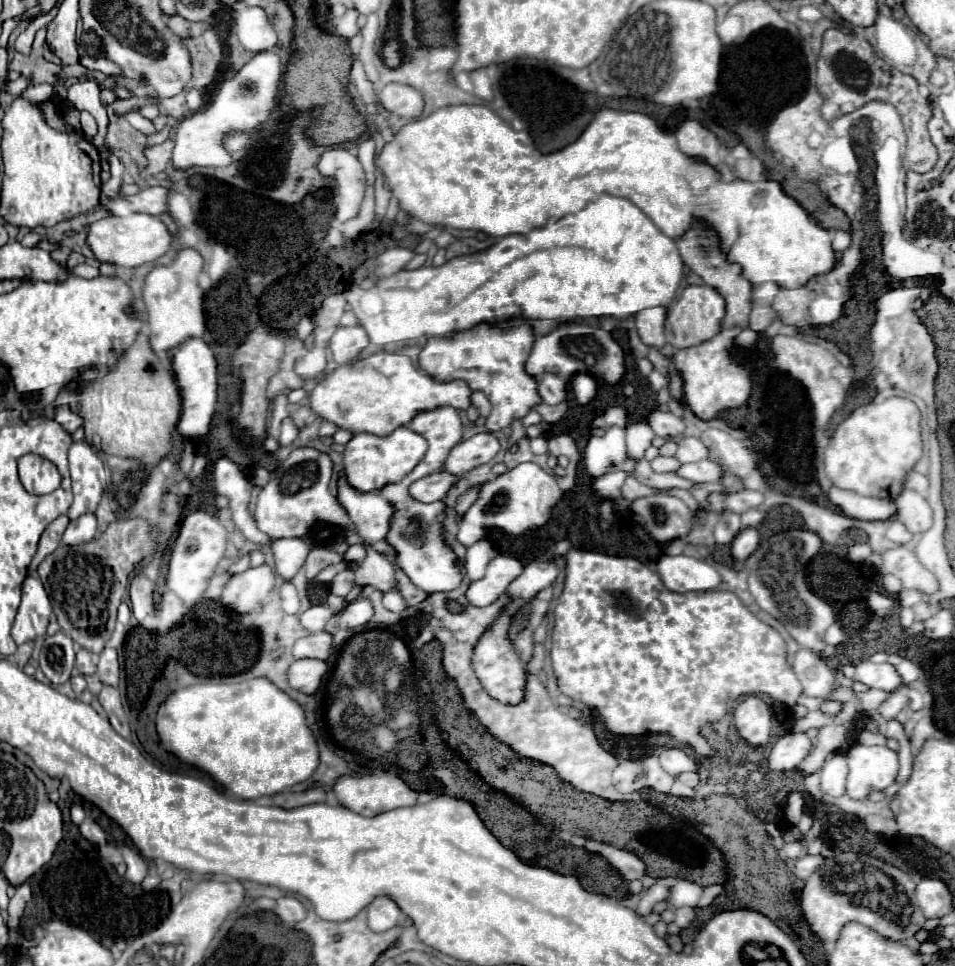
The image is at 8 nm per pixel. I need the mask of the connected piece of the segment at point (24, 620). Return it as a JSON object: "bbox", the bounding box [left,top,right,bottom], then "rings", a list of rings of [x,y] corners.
{"bbox":[11,577,51,645],"rings":[[[27,577],[23,581],[21,591],[23,591],[21,605],[17,609],[13,631],[11,631],[11,637],[15,639],[17,645],[43,637],[51,617],[51,603],[39,579]]]}

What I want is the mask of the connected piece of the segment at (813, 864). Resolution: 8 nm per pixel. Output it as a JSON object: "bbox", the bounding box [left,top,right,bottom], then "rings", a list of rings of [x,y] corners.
{"bbox":[793,855,825,879],"rings":[[[805,855],[805,857],[797,859],[793,873],[795,873],[799,879],[809,879],[809,875],[813,875],[813,873],[823,865],[823,861],[825,861],[825,859],[823,859],[821,855]]]}

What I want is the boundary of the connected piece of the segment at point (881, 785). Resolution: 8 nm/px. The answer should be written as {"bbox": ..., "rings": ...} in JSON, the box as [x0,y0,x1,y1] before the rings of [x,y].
{"bbox":[847,745,899,799],"rings":[[[853,745],[847,751],[849,777],[847,795],[851,799],[863,799],[871,791],[887,789],[899,773],[899,753],[887,745]]]}

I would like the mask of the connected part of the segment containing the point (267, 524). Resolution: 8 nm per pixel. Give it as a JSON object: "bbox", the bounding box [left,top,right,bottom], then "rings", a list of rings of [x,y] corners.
{"bbox":[255,447,359,543],"rings":[[[311,447],[295,449],[281,465],[273,471],[271,481],[261,489],[255,505],[255,523],[261,531],[265,531],[271,539],[279,537],[303,537],[313,527],[313,521],[321,519],[327,523],[335,523],[345,531],[349,543],[359,543],[357,531],[349,521],[345,509],[337,503],[333,493],[329,493],[329,481],[333,475],[331,459],[315,451]]]}

